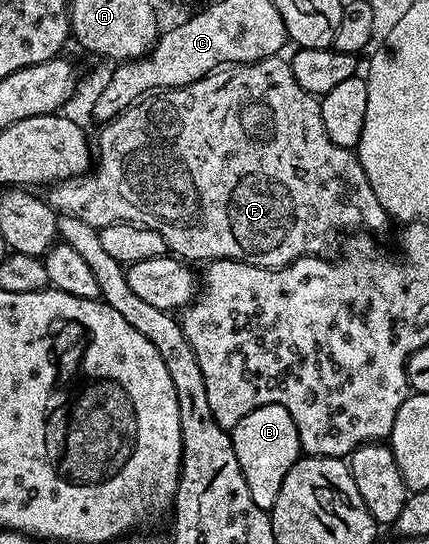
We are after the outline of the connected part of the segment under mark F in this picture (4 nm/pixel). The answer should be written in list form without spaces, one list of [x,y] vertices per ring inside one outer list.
[[[281,56],[264,58],[258,62],[230,64],[186,86],[176,86],[173,90],[154,90],[132,102],[123,113],[104,123],[100,129],[101,135],[95,138],[95,165],[79,178],[56,183],[50,189],[53,191],[47,194],[49,205],[58,215],[77,216],[79,220],[98,228],[116,222],[146,226],[148,230],[159,232],[166,247],[181,260],[233,258],[252,266],[276,268],[286,266],[297,258],[320,255],[324,251],[321,249],[325,246],[325,234],[332,230],[381,230],[391,222],[367,180],[367,172],[363,172],[360,158],[353,150],[335,144],[331,136],[327,136],[327,128],[323,128],[320,101],[301,87],[288,61]]]

